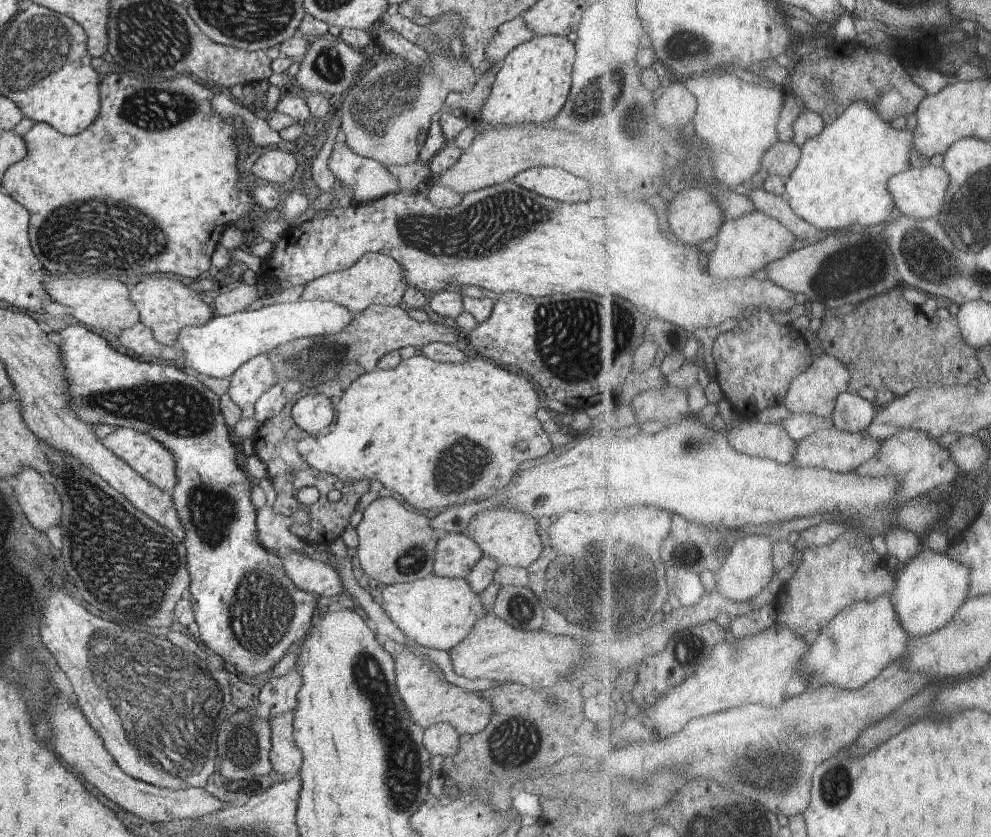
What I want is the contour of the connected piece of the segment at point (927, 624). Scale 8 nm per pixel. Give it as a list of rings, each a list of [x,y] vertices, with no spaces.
[[[929,548],[907,565],[899,579],[895,602],[905,628],[914,638],[936,633],[955,620],[971,596],[971,570],[948,552],[938,553]]]

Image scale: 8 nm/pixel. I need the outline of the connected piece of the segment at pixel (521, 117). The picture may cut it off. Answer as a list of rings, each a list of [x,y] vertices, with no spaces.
[[[533,36],[532,40],[512,50],[504,60],[504,66],[496,74],[486,104],[482,108],[479,125],[495,127],[520,123],[546,122],[562,111],[571,92],[571,73],[576,56],[572,36]]]

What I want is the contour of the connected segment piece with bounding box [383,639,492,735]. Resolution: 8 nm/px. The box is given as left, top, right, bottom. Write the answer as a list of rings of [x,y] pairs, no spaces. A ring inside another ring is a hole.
[[[389,639],[383,646],[387,654],[395,663],[396,689],[410,719],[422,729],[426,730],[439,723],[452,726],[459,735],[477,734],[482,731],[490,721],[492,704],[474,692],[456,687],[447,681],[441,680],[431,670],[428,661],[415,656],[407,647]]]

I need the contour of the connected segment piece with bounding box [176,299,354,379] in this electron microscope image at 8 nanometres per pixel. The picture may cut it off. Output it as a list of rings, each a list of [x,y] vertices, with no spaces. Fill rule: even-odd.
[[[298,301],[286,304],[265,305],[260,310],[237,311],[232,315],[215,315],[201,326],[186,326],[180,330],[176,346],[183,353],[184,370],[207,378],[229,379],[232,374],[253,357],[272,352],[279,345],[305,337],[322,337],[339,334],[354,314],[344,306],[331,301]]]

